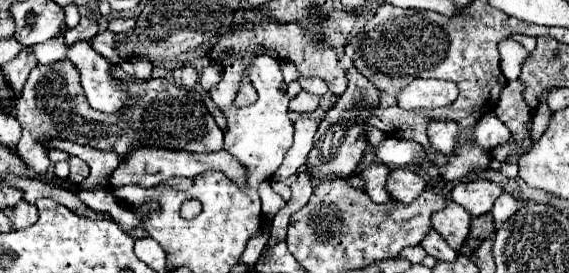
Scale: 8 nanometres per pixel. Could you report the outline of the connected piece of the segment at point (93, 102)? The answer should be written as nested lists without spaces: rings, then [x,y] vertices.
[[[77,41],[73,45],[63,47],[63,59],[69,59],[77,65],[81,73],[81,85],[85,89],[85,97],[93,109],[103,113],[115,113],[129,99],[129,91],[115,83],[111,73],[111,65],[87,41]]]

